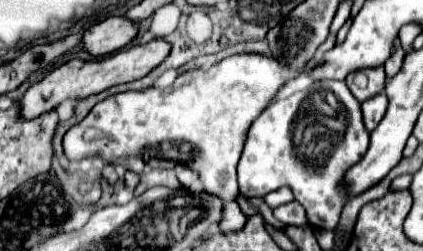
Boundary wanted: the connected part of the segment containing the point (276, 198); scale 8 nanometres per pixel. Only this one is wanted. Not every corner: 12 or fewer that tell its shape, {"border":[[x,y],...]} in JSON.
{"border":[[289,188],[267,194],[263,200],[269,208],[277,208],[293,200]]}

